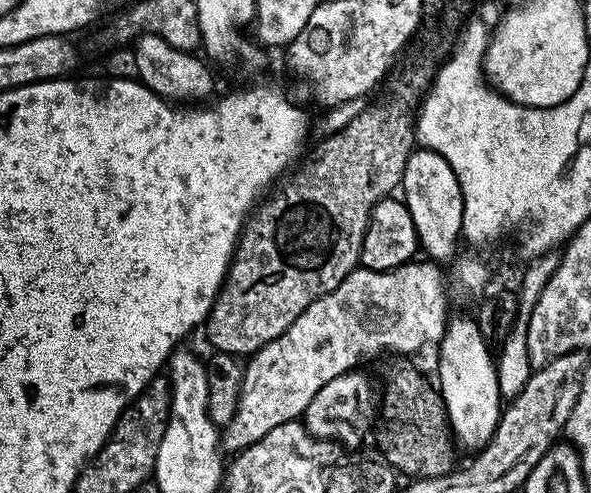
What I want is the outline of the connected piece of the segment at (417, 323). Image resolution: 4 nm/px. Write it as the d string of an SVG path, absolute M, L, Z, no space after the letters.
M419 262L392 271L350 271L337 289L313 301L281 337L250 356L243 369L237 413L222 432L222 446L238 453L261 441L269 429L296 422L320 389L333 377L356 370L362 359L382 351L411 357L426 343L438 344L449 318L447 287L438 262Z

